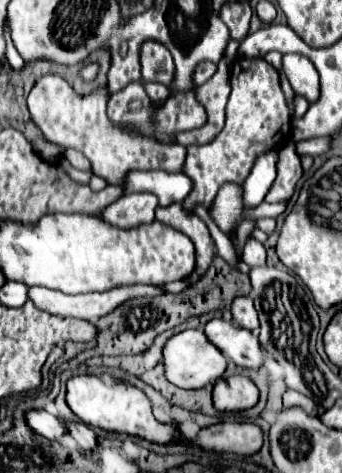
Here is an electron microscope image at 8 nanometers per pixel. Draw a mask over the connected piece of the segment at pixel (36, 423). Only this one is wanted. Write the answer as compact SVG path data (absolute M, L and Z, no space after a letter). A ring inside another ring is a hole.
M28 410L26 412L26 424L34 432L38 432L40 436L44 436L48 440L56 440L58 436L66 434L64 424L56 416L48 414L46 410Z

